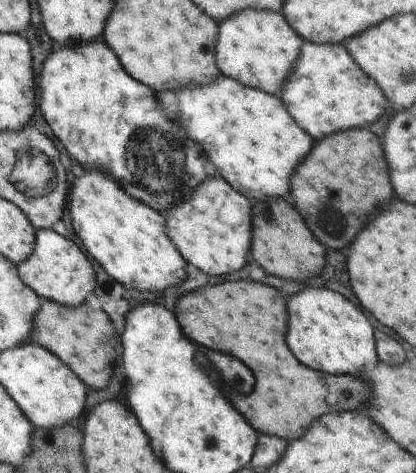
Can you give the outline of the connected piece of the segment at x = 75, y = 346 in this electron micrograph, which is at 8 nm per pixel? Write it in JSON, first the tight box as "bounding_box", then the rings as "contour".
{"bounding_box":[30,298,117,391],"contour":[[[40,298],[40,301],[43,303],[40,303],[34,327],[30,331],[31,343],[37,343],[56,355],[90,390],[101,391],[109,387],[111,369],[117,357],[117,351],[109,343],[114,334],[114,323],[109,316],[87,304],[72,308],[45,298]]]}

